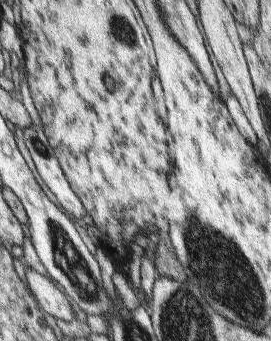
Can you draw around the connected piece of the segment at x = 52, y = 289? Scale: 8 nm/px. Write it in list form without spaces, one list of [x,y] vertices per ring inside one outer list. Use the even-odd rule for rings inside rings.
[[[27,266],[24,267],[24,274],[27,286],[43,312],[47,312],[55,319],[65,320],[65,322],[73,318],[69,298],[47,275],[41,276],[39,272]]]

